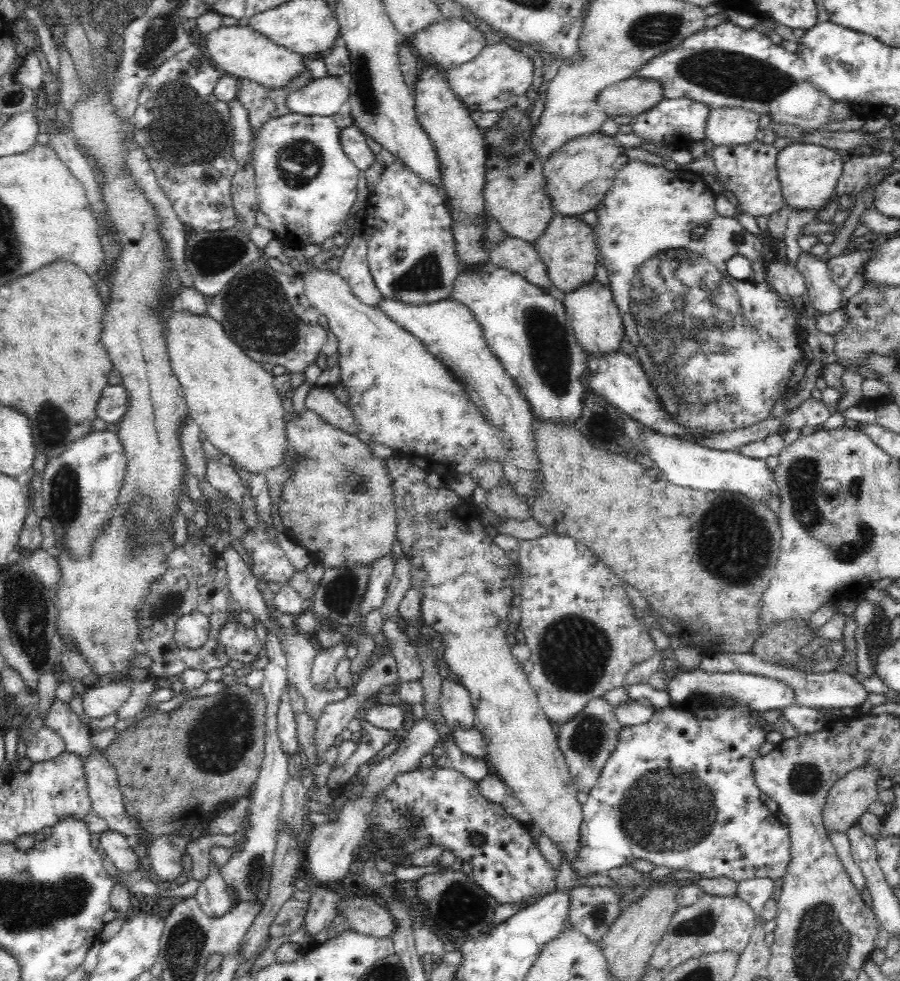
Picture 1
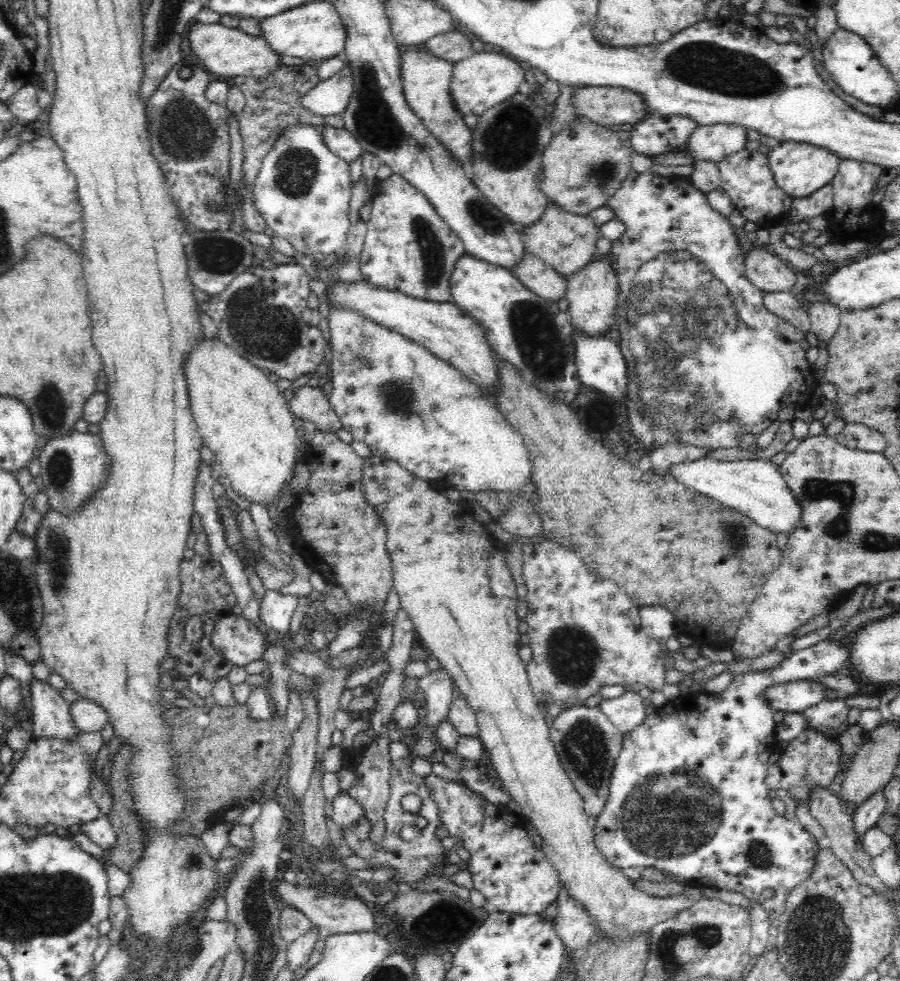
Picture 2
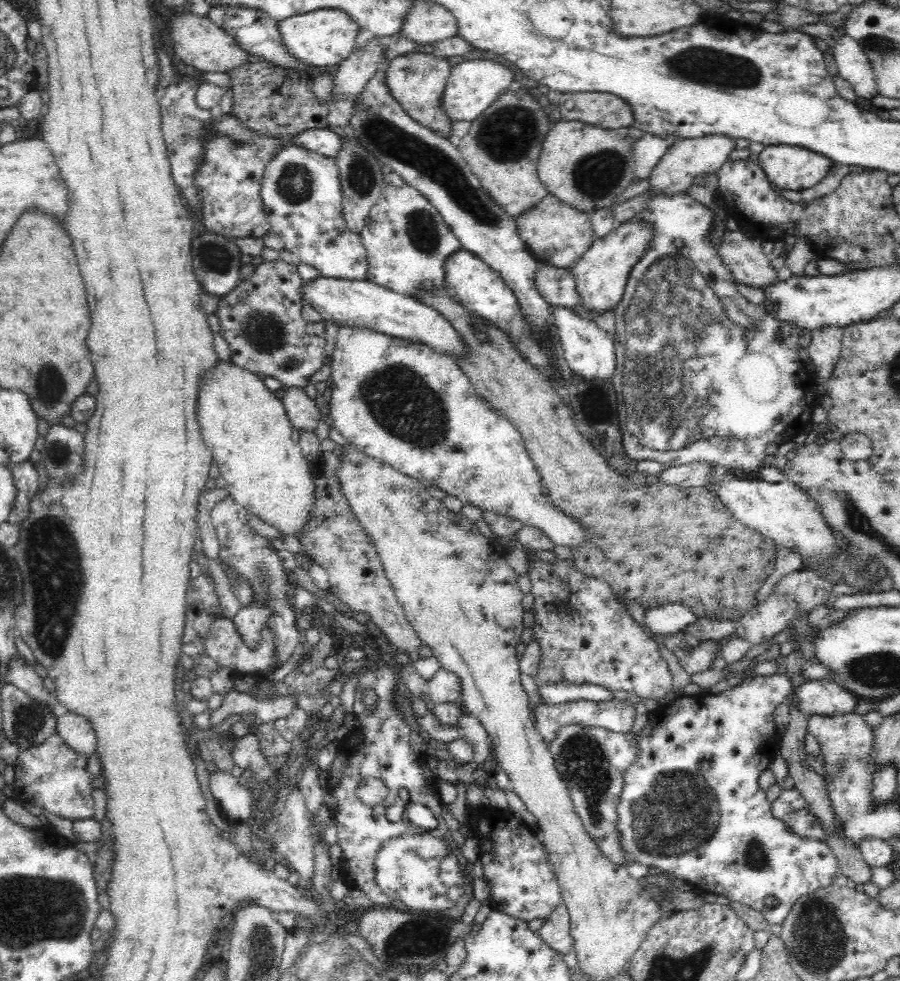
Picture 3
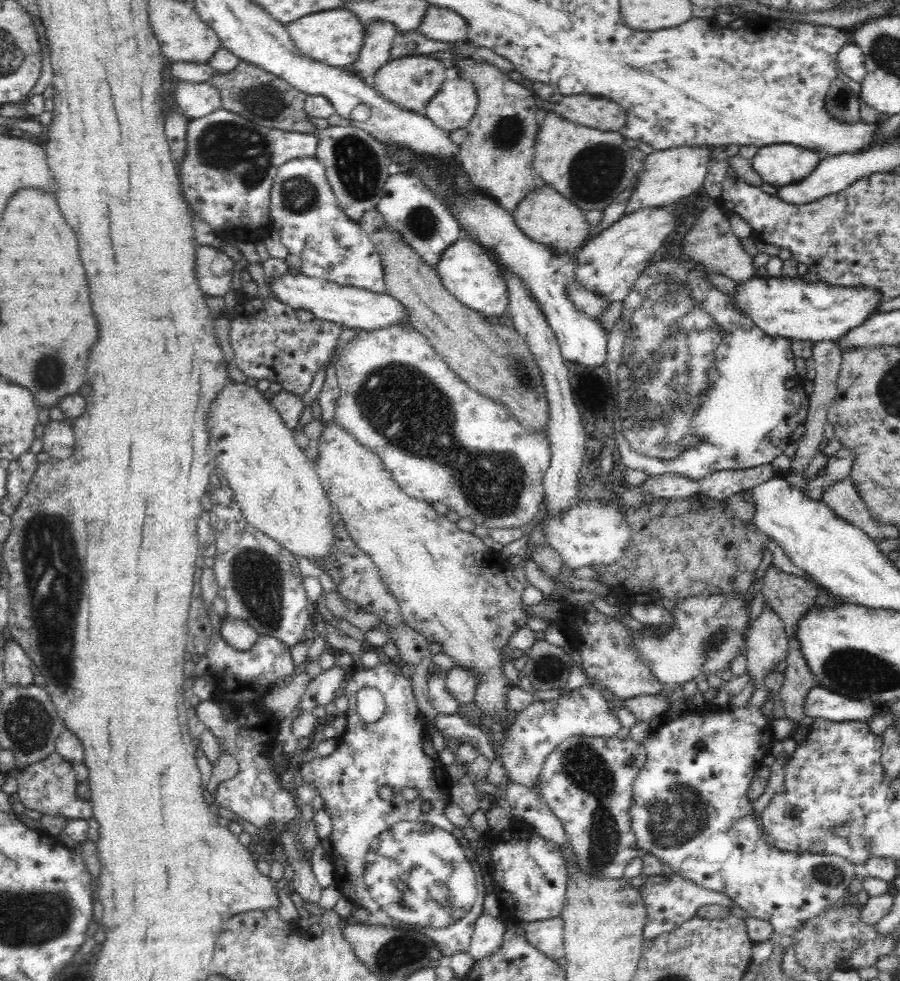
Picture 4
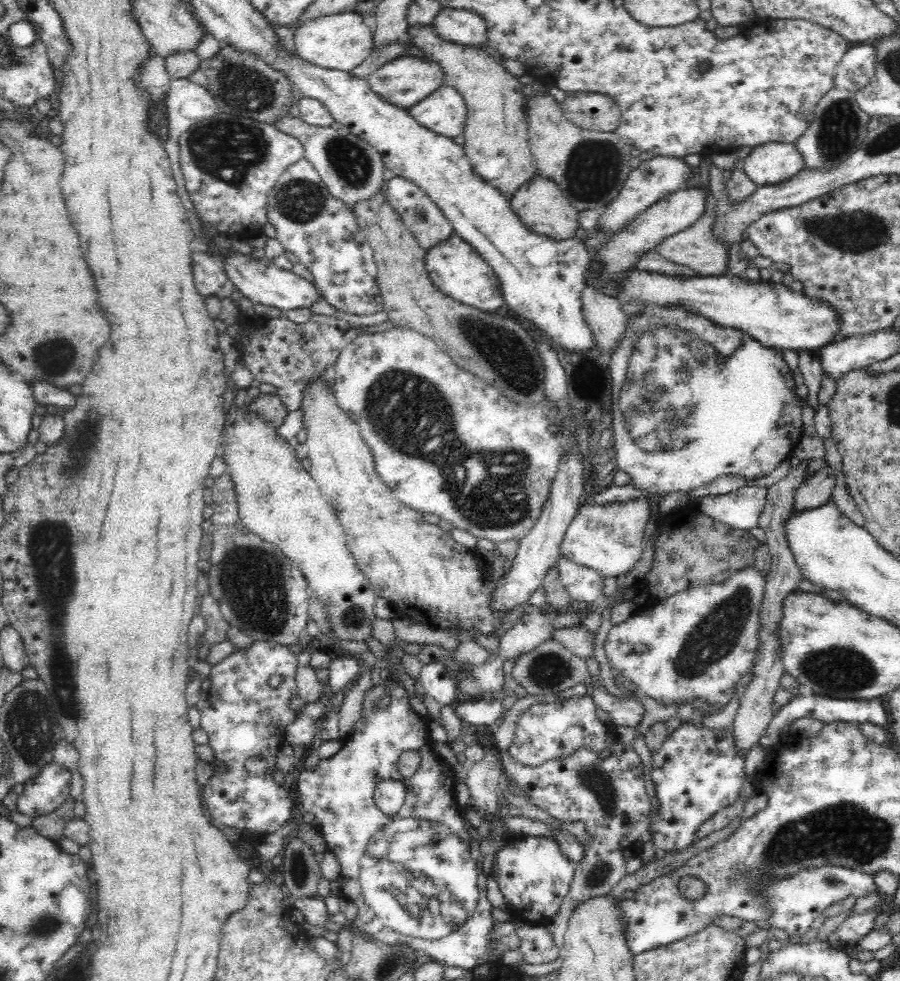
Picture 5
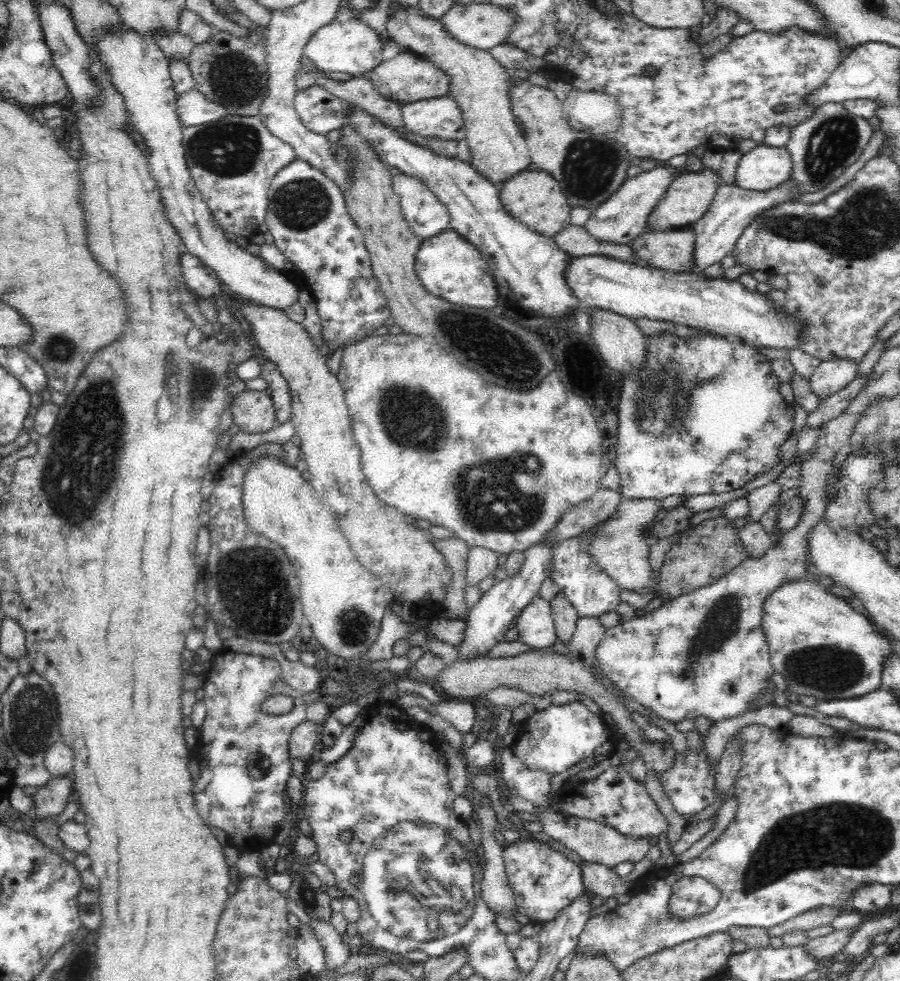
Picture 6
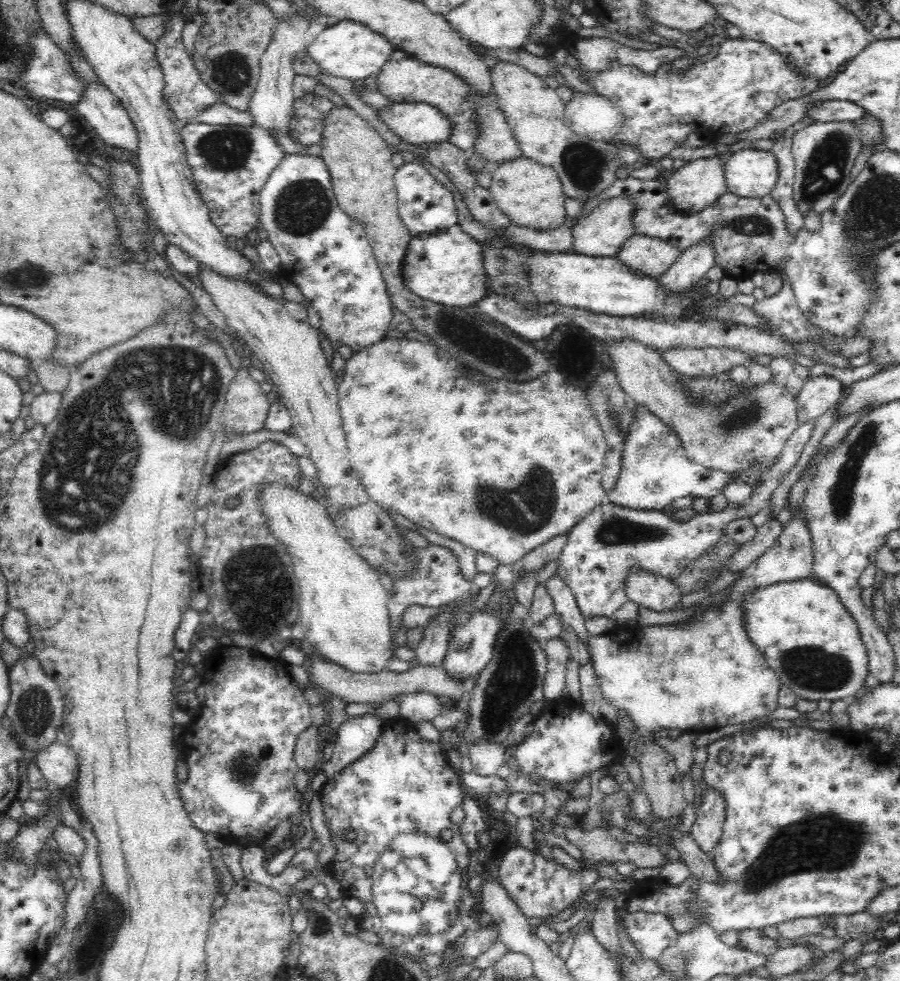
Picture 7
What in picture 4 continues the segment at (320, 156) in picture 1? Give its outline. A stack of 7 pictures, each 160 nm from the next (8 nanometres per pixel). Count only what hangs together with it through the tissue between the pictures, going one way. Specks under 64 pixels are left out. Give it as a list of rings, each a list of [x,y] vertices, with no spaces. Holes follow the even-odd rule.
[[[296,157],[280,165],[271,186],[269,216],[272,229],[280,234],[280,242],[289,254],[300,256],[300,272],[312,278],[336,283],[340,286],[366,289],[372,293],[384,293],[384,275],[377,248],[363,227],[346,217],[341,210],[332,187],[324,174],[322,163],[316,157]]]

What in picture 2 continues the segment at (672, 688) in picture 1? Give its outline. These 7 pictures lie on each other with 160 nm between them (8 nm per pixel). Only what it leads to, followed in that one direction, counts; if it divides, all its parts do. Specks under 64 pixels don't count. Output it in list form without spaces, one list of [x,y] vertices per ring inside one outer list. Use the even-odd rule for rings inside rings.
[[[796,680],[765,690],[770,709],[786,713],[802,713],[820,702],[840,700],[839,692],[826,687],[820,680]]]

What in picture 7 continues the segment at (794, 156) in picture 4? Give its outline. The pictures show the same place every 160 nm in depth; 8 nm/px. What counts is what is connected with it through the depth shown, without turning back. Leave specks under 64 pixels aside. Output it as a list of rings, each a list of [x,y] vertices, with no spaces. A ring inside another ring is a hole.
[[[753,147],[732,153],[723,166],[728,192],[740,198],[762,198],[777,182],[774,153]]]

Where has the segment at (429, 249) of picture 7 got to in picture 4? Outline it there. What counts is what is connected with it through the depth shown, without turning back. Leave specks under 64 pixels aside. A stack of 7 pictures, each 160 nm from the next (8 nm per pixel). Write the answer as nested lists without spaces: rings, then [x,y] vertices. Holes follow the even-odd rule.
[[[459,238],[450,244],[435,266],[440,282],[445,289],[468,308],[473,308],[482,316],[502,316],[509,303],[507,284],[498,264],[494,262],[486,248],[472,238]]]

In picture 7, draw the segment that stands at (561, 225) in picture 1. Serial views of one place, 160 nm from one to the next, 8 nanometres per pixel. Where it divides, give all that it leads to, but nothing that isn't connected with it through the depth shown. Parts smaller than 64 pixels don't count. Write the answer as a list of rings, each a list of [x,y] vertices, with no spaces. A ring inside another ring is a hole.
[[[525,156],[506,160],[491,170],[490,194],[498,208],[516,225],[534,230],[548,231],[556,229],[567,214],[564,211],[563,184],[554,168],[534,162]]]

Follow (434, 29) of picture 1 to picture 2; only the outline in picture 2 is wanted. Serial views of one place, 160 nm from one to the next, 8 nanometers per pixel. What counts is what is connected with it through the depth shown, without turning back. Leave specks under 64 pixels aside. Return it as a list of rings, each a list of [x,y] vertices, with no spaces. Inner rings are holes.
[[[450,31],[429,38],[423,48],[434,56],[451,63],[457,63],[472,54],[472,43],[460,31]]]

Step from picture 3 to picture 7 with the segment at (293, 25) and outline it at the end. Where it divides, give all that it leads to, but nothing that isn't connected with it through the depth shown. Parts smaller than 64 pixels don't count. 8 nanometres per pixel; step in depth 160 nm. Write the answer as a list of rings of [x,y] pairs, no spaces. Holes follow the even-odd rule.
[[[343,20],[331,27],[328,26],[313,44],[306,48],[306,52],[324,73],[353,82],[362,81],[373,75],[378,76],[394,51],[393,44],[386,40],[386,37],[372,32],[366,25],[351,20]]]

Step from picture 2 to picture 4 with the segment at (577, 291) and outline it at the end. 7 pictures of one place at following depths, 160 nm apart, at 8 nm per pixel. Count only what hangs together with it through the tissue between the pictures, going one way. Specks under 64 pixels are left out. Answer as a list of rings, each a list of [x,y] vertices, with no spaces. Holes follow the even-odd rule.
[[[677,203],[660,207],[648,207],[625,215],[606,230],[590,239],[577,254],[576,282],[593,292],[596,296],[608,300],[624,300],[641,272],[650,265],[656,250],[676,230],[681,214],[676,210]]]

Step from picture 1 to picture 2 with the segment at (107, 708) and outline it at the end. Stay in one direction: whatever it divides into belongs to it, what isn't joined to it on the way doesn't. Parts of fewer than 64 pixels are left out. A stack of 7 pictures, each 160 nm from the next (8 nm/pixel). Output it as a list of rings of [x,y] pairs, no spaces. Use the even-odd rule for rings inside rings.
[[[78,697],[69,704],[70,717],[74,721],[74,728],[79,733],[100,732],[106,726],[106,711],[100,705],[86,699]]]

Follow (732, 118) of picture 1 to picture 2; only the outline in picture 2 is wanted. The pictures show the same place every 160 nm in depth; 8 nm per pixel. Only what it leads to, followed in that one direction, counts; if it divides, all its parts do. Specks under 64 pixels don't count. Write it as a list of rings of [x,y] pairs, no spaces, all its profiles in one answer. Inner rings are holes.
[[[728,124],[697,126],[686,140],[685,156],[692,159],[690,164],[702,161],[718,164],[721,160],[724,160],[724,157],[744,149],[746,142],[746,129],[742,126]]]

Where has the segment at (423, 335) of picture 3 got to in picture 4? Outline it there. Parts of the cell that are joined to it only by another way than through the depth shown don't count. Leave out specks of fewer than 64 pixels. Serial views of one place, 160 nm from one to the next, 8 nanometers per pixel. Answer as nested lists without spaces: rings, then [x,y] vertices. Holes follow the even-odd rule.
[[[299,272],[286,273],[278,278],[270,278],[270,292],[280,303],[295,311],[310,311],[316,318],[339,324],[342,329],[359,328],[362,331],[375,331],[390,324],[404,325],[406,311],[402,304],[386,293],[372,293],[366,289],[340,286],[330,281],[312,278]]]

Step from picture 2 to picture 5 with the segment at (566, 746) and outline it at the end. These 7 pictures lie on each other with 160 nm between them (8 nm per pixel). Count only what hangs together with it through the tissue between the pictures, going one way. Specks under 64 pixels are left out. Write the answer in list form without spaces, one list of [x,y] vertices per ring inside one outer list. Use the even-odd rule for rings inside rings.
[[[581,748],[570,756],[536,767],[517,764],[506,749],[499,749],[498,756],[501,775],[514,787],[517,786],[530,804],[547,810],[562,822],[582,821],[593,836],[593,841],[584,847],[583,859],[575,865],[568,896],[564,898],[558,913],[545,922],[554,945],[562,952],[574,910],[582,902],[608,895],[627,875],[628,859],[639,856],[644,844],[653,840],[650,798],[644,789],[642,761],[634,749],[622,750],[600,759],[598,753]]]

